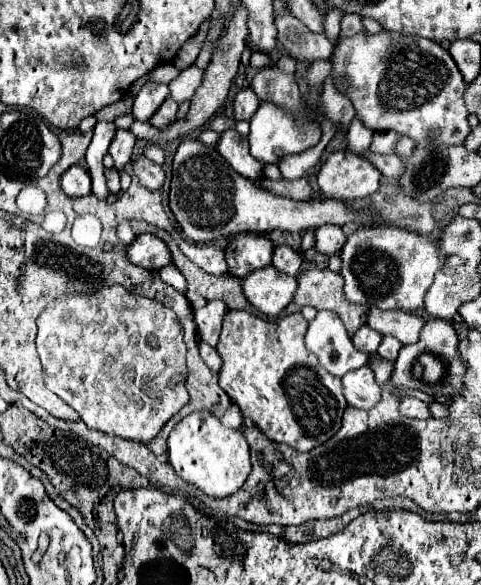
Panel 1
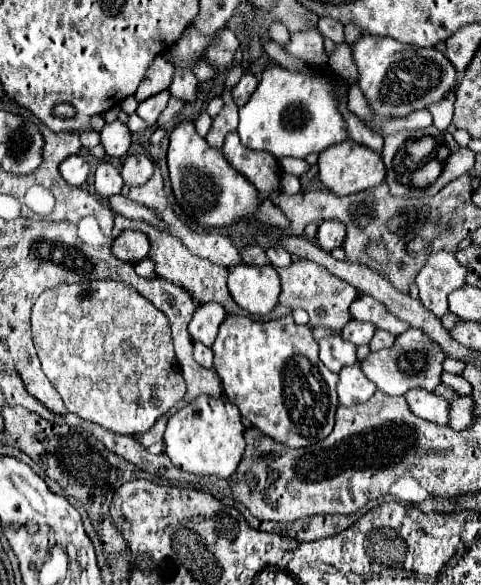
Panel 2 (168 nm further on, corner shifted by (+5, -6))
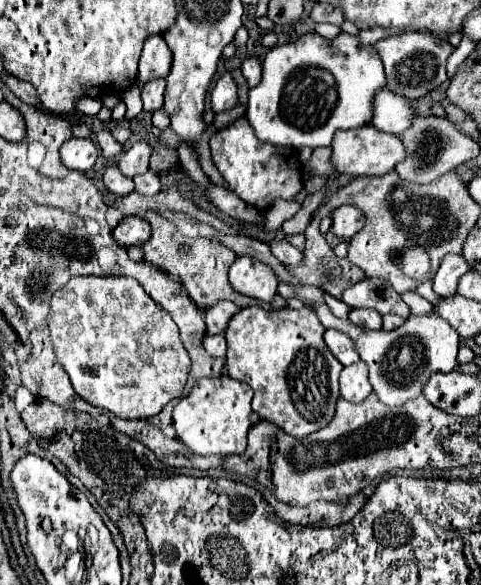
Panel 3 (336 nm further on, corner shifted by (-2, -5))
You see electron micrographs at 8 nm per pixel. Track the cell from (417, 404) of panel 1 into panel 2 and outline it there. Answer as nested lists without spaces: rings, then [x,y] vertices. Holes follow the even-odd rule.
[[[414,388],[406,392],[406,400],[410,410],[422,418],[436,424],[448,424],[450,420],[450,400],[438,396],[436,392],[428,392],[422,388]]]

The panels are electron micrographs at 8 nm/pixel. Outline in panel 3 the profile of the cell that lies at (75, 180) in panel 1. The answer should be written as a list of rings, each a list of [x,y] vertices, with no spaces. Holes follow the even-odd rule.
[[[69,139],[65,145],[61,145],[61,161],[67,169],[73,171],[89,171],[95,165],[99,151],[93,145],[91,139]]]

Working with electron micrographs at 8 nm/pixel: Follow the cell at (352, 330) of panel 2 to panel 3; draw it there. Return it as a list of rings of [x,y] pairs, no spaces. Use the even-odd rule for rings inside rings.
[[[351,309],[349,319],[363,329],[381,329],[381,315],[375,309]]]

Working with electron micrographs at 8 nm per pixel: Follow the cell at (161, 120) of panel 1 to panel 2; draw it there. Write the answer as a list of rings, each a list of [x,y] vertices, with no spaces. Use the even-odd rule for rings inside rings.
[[[162,90],[160,94],[154,94],[154,98],[146,98],[146,102],[140,102],[138,108],[136,108],[136,114],[150,126],[156,124],[160,112],[166,108],[168,104],[168,98],[170,98],[170,92],[168,90]]]

